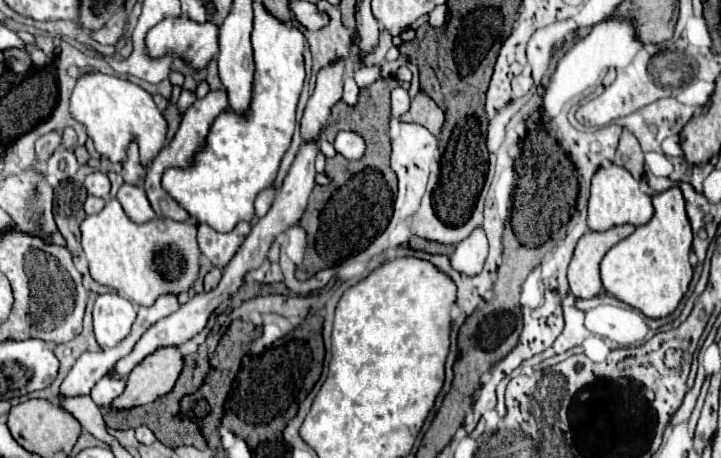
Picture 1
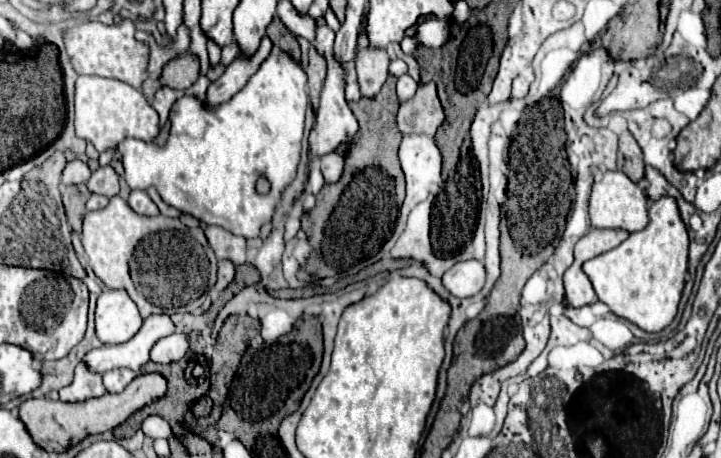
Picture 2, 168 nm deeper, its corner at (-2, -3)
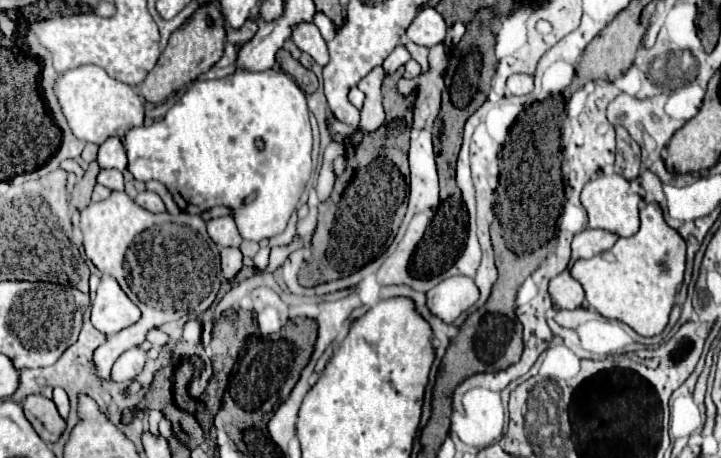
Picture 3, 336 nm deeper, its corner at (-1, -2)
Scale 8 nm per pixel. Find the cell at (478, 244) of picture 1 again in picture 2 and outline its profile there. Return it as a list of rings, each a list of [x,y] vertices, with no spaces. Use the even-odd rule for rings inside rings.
[[[469,259],[469,261],[457,263],[449,269],[443,275],[443,285],[455,297],[471,297],[483,289],[485,277],[487,277],[487,273],[485,273],[483,261]]]

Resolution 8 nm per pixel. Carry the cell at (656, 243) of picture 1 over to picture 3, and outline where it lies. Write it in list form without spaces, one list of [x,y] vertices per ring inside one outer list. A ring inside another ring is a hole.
[[[652,202],[652,204],[642,206],[642,210],[640,210],[640,230],[638,230],[638,234],[634,234],[634,236],[630,236],[630,238],[618,238],[618,242],[616,242],[610,250],[594,256],[594,258],[590,258],[590,260],[578,260],[578,262],[574,262],[574,266],[570,268],[570,274],[572,274],[574,280],[578,280],[578,282],[582,284],[582,288],[584,288],[584,292],[586,292],[586,300],[588,300],[588,304],[590,304],[596,312],[600,312],[604,318],[620,320],[620,322],[628,324],[628,326],[630,326],[634,332],[638,332],[640,336],[648,336],[648,338],[650,338],[650,336],[658,336],[658,334],[666,328],[666,324],[668,324],[668,316],[670,316],[670,310],[672,310],[672,304],[674,304],[674,296],[676,296],[676,292],[678,292],[678,288],[680,288],[680,284],[682,284],[684,260],[686,260],[686,242],[682,240],[682,236],[680,236],[676,230],[672,230],[672,228],[664,222],[664,216],[662,216],[660,206],[658,206],[656,202]]]

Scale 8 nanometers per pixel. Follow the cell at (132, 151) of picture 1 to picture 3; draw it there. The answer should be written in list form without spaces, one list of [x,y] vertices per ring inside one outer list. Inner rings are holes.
[[[278,68],[264,72],[236,70],[222,80],[196,80],[162,120],[152,126],[132,128],[126,134],[128,170],[136,180],[162,182],[182,212],[202,214],[214,206],[234,208],[234,220],[242,238],[260,242],[286,228],[312,176],[312,128],[308,114],[304,92]],[[258,140],[262,140],[262,148],[256,146]],[[252,192],[256,194],[254,200],[244,204]]]

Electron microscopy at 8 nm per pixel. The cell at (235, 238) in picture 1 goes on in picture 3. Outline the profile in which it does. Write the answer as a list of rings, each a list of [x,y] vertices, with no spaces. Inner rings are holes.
[[[220,216],[206,222],[208,236],[214,240],[216,246],[240,246],[242,236],[236,228],[236,222],[232,216]]]

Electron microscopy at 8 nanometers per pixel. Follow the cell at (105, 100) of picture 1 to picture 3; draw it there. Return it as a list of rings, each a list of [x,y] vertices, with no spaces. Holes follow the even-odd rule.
[[[78,66],[60,74],[54,84],[54,92],[72,134],[82,142],[102,144],[110,136],[116,136],[116,132],[118,138],[122,138],[128,130],[142,126],[144,122],[142,98],[134,92],[132,86],[110,78],[100,66]]]

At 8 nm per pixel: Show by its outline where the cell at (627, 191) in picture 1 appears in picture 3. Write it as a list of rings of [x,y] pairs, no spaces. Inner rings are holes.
[[[602,174],[600,178],[590,180],[582,190],[582,206],[588,212],[590,228],[602,228],[602,230],[618,234],[620,238],[628,238],[638,232],[638,226],[640,226],[638,204],[640,204],[640,200],[642,198],[630,190],[628,180],[622,178],[620,174],[610,174],[610,176]]]

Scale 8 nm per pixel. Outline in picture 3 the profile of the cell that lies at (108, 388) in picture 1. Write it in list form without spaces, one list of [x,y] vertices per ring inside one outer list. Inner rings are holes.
[[[132,346],[126,350],[112,366],[112,380],[116,382],[130,382],[134,380],[146,364],[146,352],[140,346]]]

